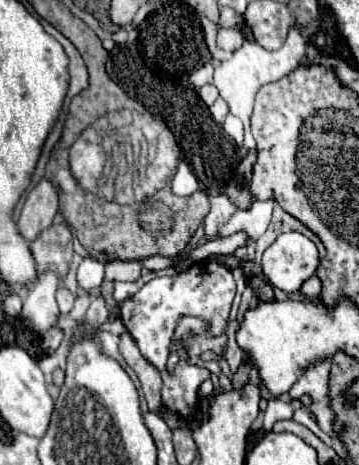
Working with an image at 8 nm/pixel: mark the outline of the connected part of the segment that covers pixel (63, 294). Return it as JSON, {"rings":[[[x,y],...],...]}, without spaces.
{"rings":[[[60,287],[58,293],[56,293],[56,301],[58,301],[58,307],[60,307],[60,315],[68,315],[72,305],[74,305],[72,293],[66,287]]]}

